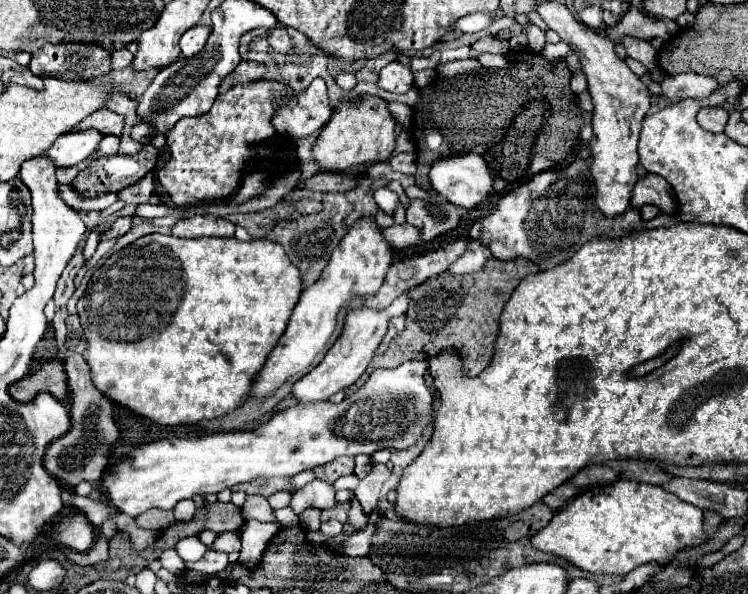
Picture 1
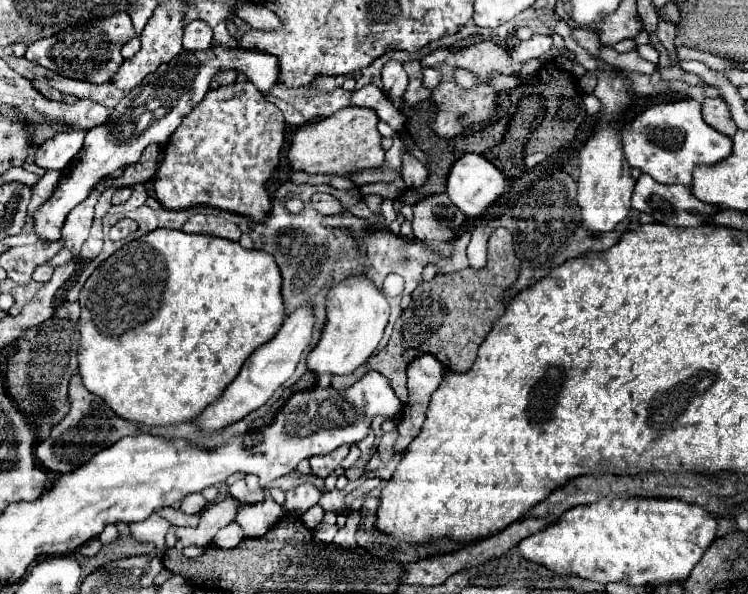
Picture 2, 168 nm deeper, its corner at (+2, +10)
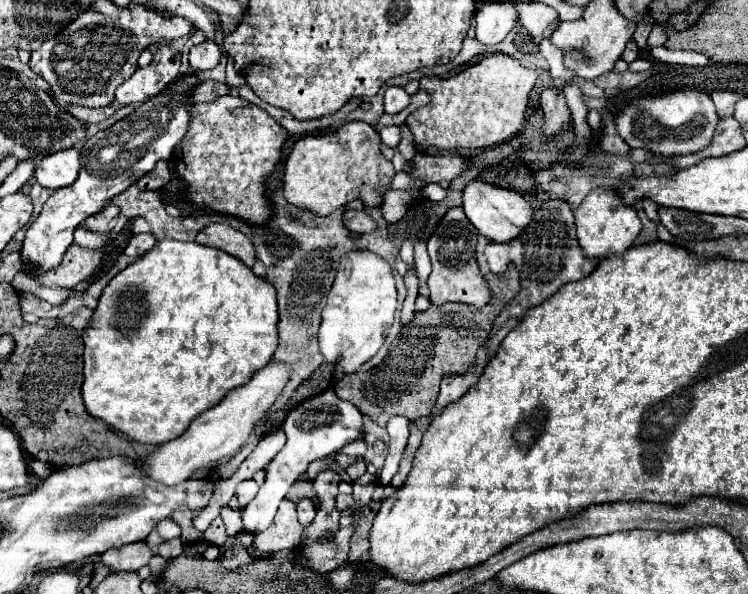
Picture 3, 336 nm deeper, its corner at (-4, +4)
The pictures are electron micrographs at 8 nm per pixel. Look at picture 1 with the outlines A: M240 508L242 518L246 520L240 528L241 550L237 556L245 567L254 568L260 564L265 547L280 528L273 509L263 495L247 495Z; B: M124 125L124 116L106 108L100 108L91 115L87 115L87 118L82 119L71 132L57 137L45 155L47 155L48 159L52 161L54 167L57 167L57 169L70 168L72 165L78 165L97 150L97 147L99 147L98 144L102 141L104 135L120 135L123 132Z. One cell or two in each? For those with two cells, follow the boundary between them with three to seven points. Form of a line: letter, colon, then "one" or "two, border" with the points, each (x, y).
A: two, border (246, 521), (248, 519), (259, 519), (277, 523)
B: two, border (73, 130), (90, 127), (96, 128), (103, 135)

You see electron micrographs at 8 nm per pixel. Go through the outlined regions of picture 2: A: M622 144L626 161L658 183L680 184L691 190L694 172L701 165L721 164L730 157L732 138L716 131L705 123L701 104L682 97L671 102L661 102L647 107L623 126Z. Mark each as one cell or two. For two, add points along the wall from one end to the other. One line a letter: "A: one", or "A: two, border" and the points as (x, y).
A: one

